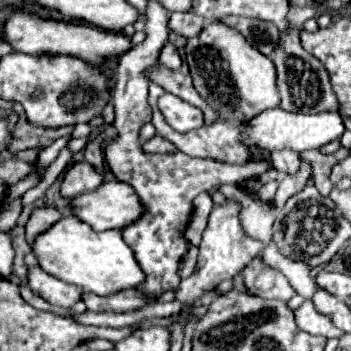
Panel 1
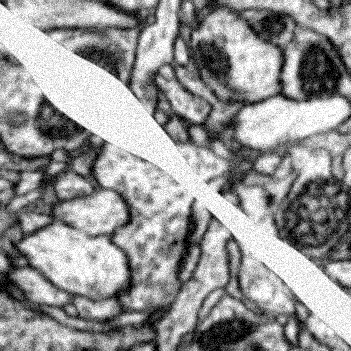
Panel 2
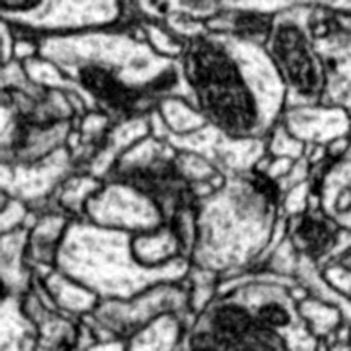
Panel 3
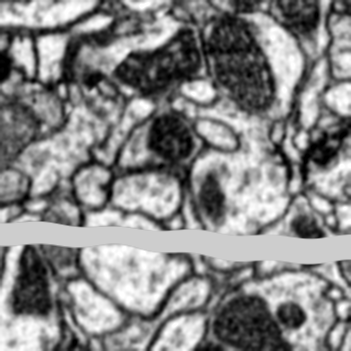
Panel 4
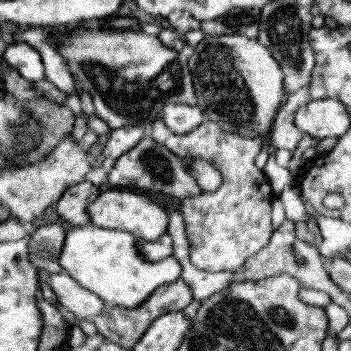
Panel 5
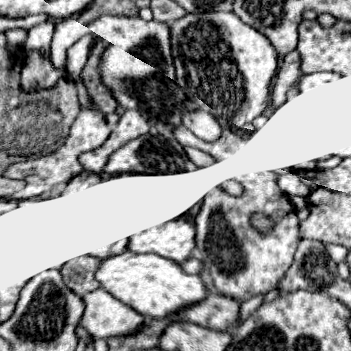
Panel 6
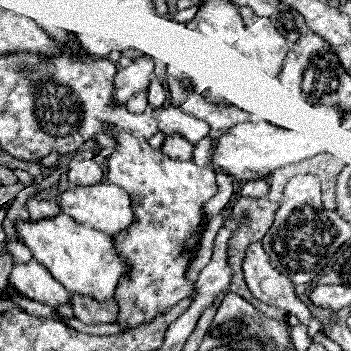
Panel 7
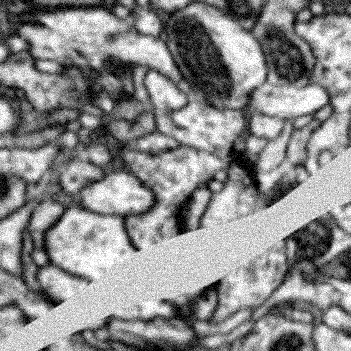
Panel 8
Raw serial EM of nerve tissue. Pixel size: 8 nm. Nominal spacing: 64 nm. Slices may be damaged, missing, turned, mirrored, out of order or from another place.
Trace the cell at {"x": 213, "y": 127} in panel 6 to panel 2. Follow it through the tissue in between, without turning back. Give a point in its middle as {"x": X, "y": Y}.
{"x": 184, "y": 103}

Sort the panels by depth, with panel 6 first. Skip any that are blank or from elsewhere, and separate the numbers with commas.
6, 4, 5, 3, 8, 1, 2, 7

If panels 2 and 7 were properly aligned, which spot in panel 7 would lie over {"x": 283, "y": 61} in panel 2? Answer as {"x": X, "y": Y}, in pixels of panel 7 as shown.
{"x": 291, "y": 51}

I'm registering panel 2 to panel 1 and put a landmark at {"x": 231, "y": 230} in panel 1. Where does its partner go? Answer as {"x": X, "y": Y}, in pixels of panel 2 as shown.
{"x": 226, "y": 237}

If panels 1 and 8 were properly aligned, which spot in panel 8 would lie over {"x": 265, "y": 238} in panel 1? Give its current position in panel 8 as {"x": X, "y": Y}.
{"x": 283, "y": 262}

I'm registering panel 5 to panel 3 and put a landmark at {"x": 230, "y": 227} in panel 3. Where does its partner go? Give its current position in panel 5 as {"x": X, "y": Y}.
{"x": 226, "y": 234}

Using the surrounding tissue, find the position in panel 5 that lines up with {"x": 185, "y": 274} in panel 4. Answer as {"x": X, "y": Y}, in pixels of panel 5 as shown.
{"x": 172, "y": 275}

